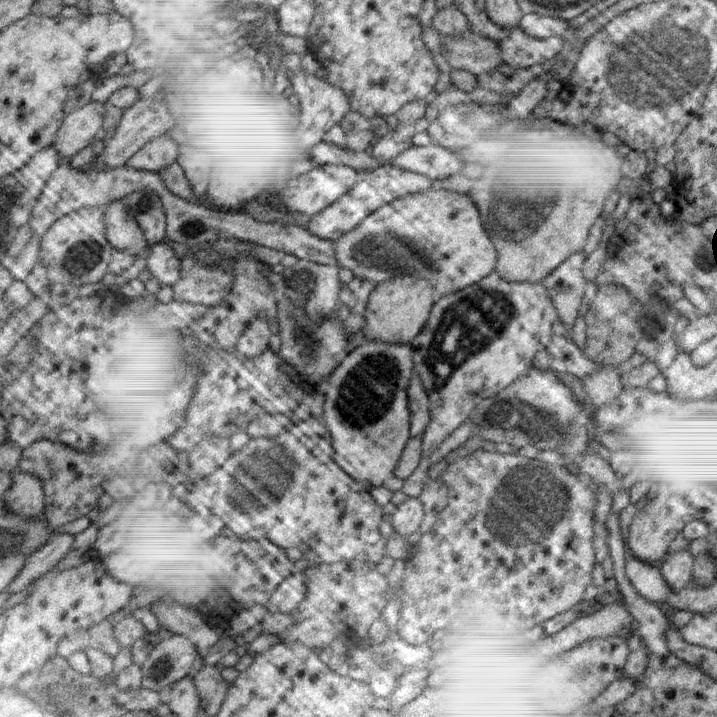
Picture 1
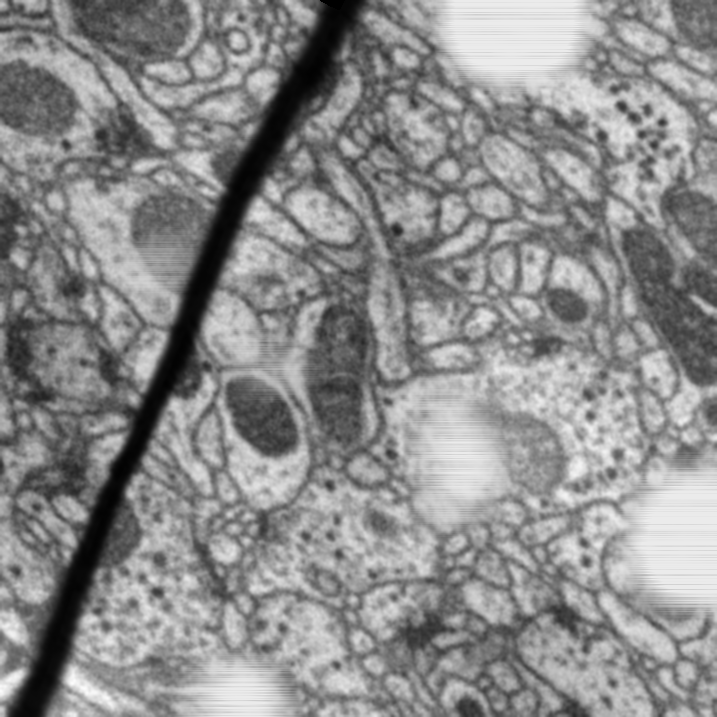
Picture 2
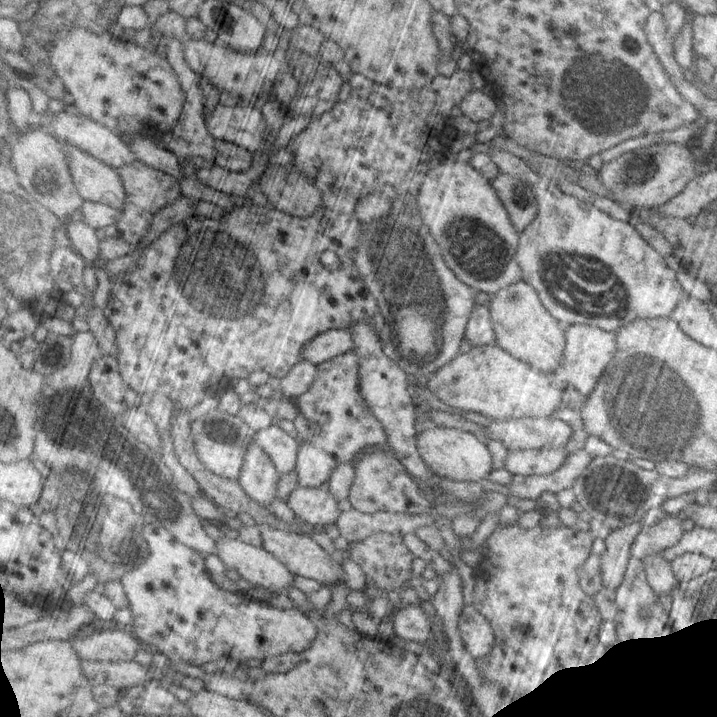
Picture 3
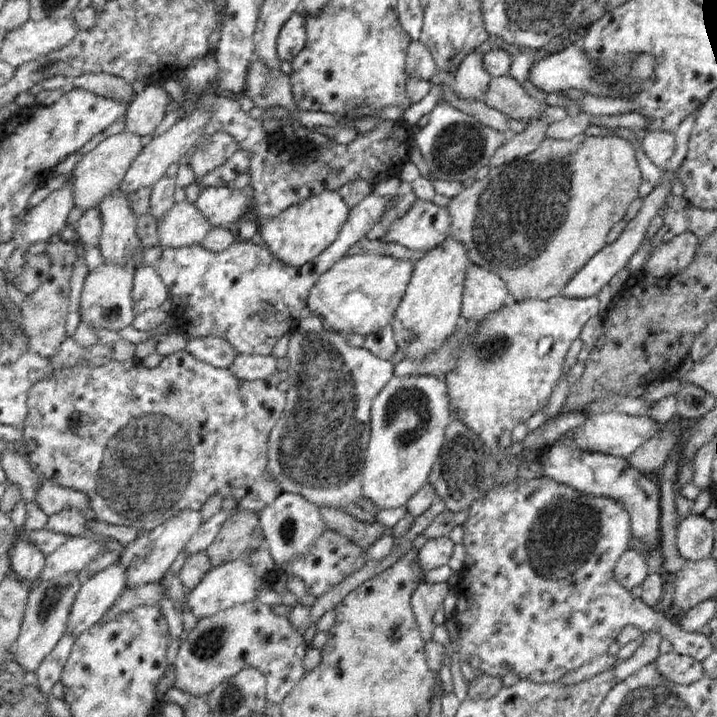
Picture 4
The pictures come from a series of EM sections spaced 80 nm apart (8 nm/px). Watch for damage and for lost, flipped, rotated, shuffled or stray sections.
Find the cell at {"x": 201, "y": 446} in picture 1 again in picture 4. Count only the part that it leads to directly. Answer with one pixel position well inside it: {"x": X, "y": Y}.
{"x": 240, "y": 537}

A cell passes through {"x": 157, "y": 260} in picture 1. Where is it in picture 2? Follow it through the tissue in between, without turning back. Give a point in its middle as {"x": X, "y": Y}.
{"x": 483, "y": 320}

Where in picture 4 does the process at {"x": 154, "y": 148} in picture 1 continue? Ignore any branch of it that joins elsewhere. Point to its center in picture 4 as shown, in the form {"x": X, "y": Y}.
{"x": 184, "y": 226}

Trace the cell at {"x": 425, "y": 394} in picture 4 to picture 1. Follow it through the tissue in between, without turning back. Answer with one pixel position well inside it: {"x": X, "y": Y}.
{"x": 366, "y": 407}

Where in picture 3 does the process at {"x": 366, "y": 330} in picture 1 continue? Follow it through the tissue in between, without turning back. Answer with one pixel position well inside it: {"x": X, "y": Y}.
{"x": 521, "y": 326}

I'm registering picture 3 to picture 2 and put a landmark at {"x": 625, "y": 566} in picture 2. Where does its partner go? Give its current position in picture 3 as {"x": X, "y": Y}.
{"x": 100, "y": 189}

